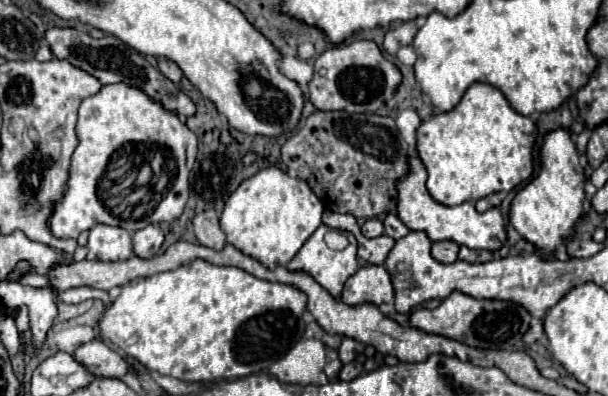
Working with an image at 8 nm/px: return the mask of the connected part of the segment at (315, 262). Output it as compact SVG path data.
M320 225L298 251L298 255L286 265L286 269L308 273L334 299L340 299L346 279L350 279L358 271L356 239L350 233L346 233L348 247L344 251L334 251L324 243L324 235L328 231L330 229L326 225Z

